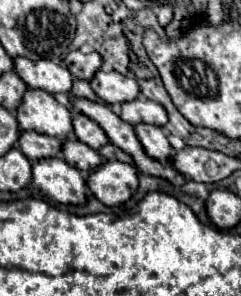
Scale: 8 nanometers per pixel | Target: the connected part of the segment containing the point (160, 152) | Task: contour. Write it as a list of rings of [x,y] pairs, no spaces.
[[[138,124],[136,134],[146,150],[148,156],[152,156],[158,162],[168,162],[168,156],[172,156],[172,146],[160,126],[150,126],[150,124]]]

